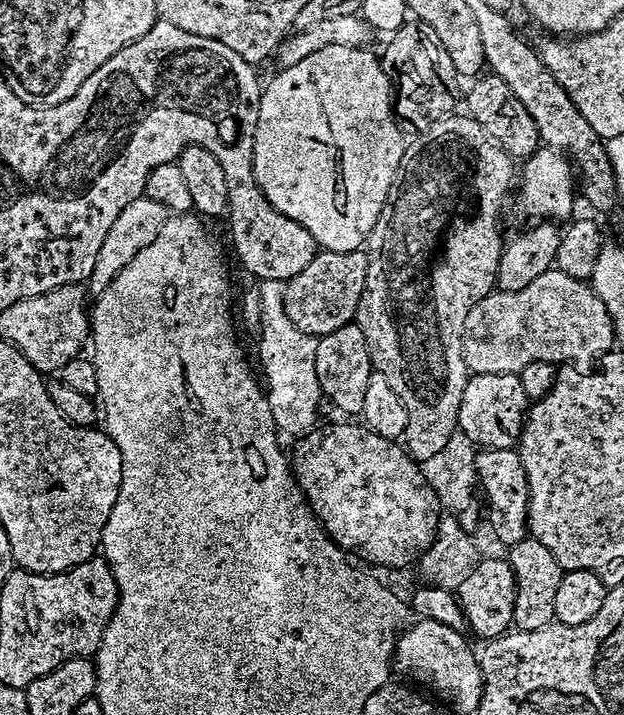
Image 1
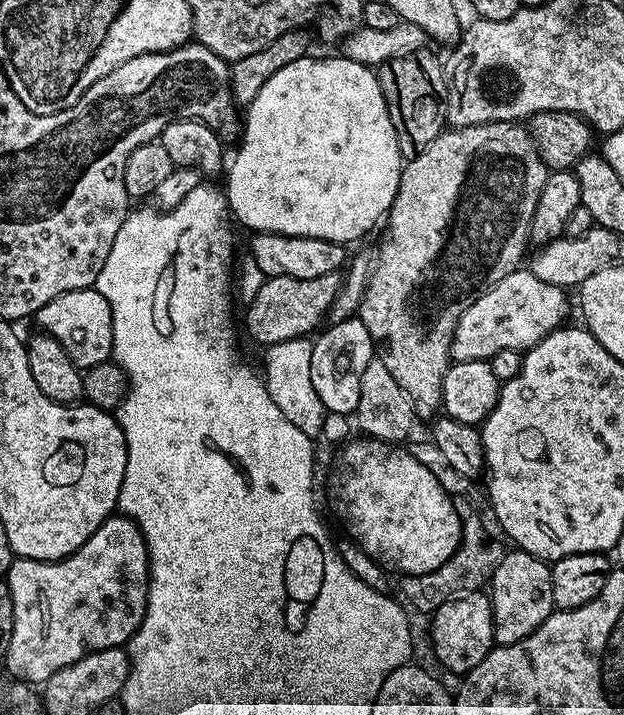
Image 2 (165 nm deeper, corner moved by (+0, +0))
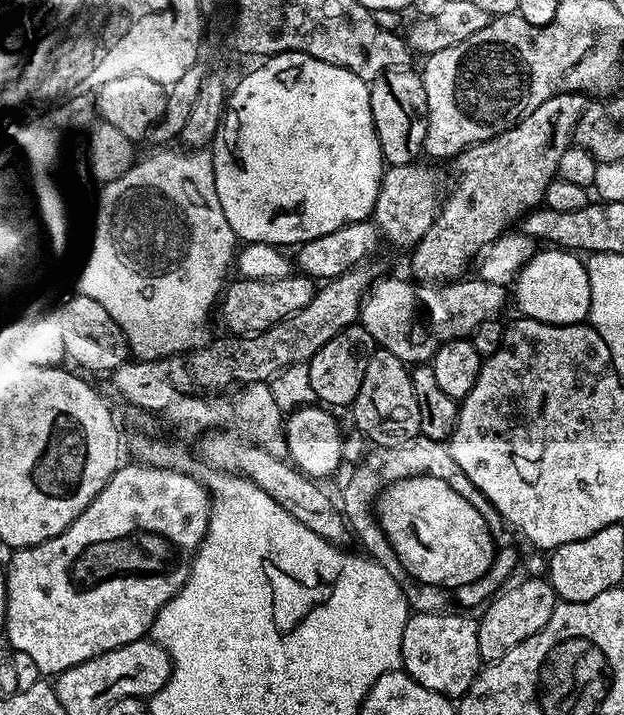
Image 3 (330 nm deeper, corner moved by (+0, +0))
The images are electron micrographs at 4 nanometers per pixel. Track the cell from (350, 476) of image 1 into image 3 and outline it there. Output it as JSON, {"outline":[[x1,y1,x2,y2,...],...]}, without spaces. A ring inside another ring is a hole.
{"outline":[[423,475,400,478,397,481,384,480,376,492,372,492,372,500,368,500,368,524,372,524,372,532,380,532,380,540,384,540,384,548,388,548,392,567,405,575,406,581,447,590,459,589,460,585,475,580,480,576,489,555,488,544,484,541,484,528,480,517,450,486,446,480]]}

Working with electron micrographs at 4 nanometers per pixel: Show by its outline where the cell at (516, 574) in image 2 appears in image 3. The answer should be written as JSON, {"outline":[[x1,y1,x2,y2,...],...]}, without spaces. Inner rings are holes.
{"outline":[[522,572,505,581,479,609,476,625,481,657,491,658,502,655,506,650,510,650,510,646,514,646,514,642,518,642,518,638,530,634,530,630,543,624,545,618,552,613,554,601,547,575,540,573,539,576,536,572]]}

